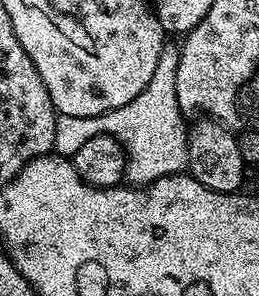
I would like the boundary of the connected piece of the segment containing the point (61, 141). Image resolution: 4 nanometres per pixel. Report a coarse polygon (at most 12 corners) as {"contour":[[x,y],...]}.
{"contour":[[177,57],[98,117],[58,116],[54,150],[71,159],[101,138],[121,142],[134,186],[186,172],[187,117]]}

